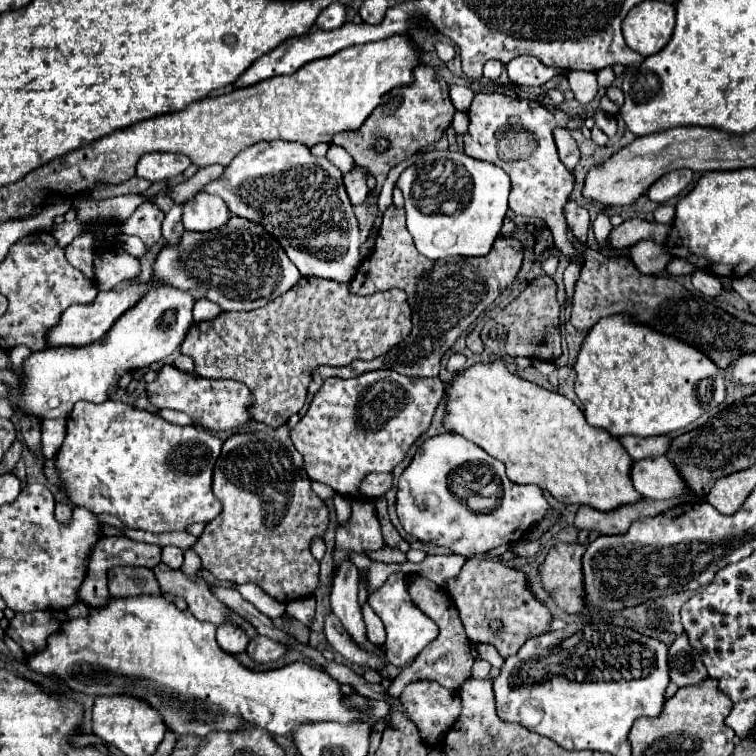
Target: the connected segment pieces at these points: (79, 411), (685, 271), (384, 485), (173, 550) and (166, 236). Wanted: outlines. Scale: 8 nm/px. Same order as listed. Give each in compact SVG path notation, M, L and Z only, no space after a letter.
M114 399L100 405L78 401L68 417L68 433L54 467L66 499L76 507L114 515L130 529L184 531L186 525L208 523L222 511L212 493L212 471L220 449L222 441L202 427L180 427Z
M674 257L674 259L670 259L670 261L668 261L666 271L668 271L668 273L672 273L672 275L690 275L690 273L694 271L694 265L692 265L692 263L688 263L688 261L684 261L684 259Z
M370 473L370 477L364 477L360 489L366 497L376 499L382 497L392 487L392 475L390 473Z
M168 545L168 547L164 547L164 551L162 551L162 563L168 565L170 569L180 569L182 559L184 559L182 555L184 555L184 551L182 551L180 547Z
M174 203L172 209L166 213L166 219L162 223L162 239L164 245L176 245L184 233L182 225L182 205Z

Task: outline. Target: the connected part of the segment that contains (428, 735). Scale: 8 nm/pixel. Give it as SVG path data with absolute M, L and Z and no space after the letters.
M434 681L410 683L398 699L428 745L442 739L460 715L458 693Z

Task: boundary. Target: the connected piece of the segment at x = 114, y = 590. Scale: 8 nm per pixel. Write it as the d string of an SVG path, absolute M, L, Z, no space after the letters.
M114 567L108 573L108 589L112 597L138 597L142 595L162 595L160 585L152 569L146 567Z

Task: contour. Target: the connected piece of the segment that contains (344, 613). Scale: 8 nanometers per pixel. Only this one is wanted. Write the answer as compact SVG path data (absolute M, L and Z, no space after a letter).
M342 561L336 569L336 575L332 579L332 613L342 621L342 625L348 629L348 633L354 637L358 645L362 645L366 651L382 653L378 645L368 643L366 639L366 627L362 619L362 611L358 605L358 581L360 573L352 561Z

